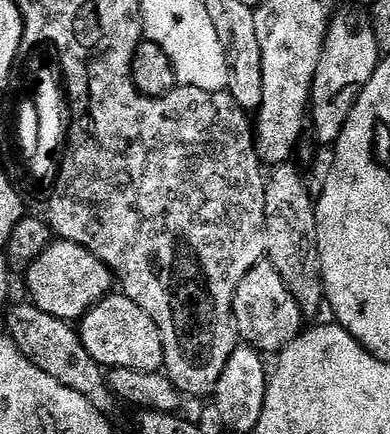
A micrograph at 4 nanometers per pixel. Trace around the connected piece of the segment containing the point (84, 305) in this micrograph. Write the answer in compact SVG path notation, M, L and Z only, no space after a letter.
M60 239L54 240L43 255L36 257L24 273L25 285L29 288L28 300L37 305L39 311L70 323L80 322L91 307L110 296L112 289L109 288L115 285L113 272L98 257L91 255L91 251Z

